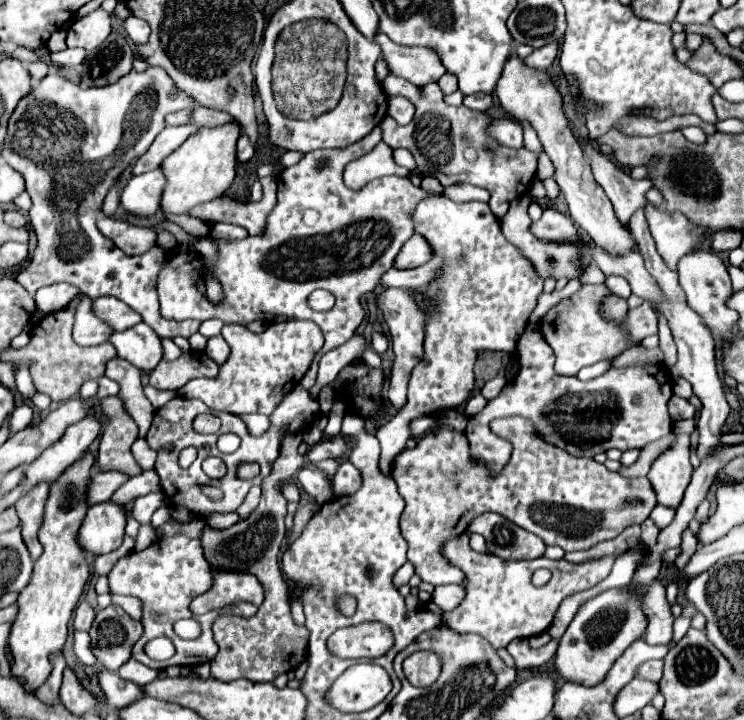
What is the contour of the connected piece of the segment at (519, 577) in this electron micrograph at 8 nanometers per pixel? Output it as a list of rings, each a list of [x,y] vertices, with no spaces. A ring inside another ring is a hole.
[[[466,534],[456,536],[454,540],[448,540],[444,546],[444,552],[452,564],[456,564],[458,568],[464,570],[466,580],[468,580],[468,584],[466,584],[468,594],[466,594],[464,602],[456,610],[444,614],[444,618],[442,618],[444,624],[456,632],[480,634],[496,650],[508,646],[514,638],[530,638],[540,632],[546,632],[554,620],[554,614],[556,614],[560,602],[566,596],[584,592],[584,590],[596,586],[598,582],[602,582],[610,574],[612,564],[618,558],[618,554],[612,554],[612,556],[602,556],[602,558],[594,558],[594,560],[584,560],[580,564],[568,562],[564,558],[562,560],[536,558],[536,560],[506,562],[490,552],[484,552],[484,554],[474,552],[468,546]],[[536,568],[552,570],[552,580],[542,588],[536,588],[530,580],[532,572]]]

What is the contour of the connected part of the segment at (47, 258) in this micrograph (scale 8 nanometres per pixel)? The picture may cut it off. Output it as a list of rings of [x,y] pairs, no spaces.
[[[150,66],[146,72],[128,72],[118,82],[102,88],[80,88],[78,84],[58,76],[48,74],[34,90],[20,100],[16,106],[10,124],[8,136],[4,142],[2,156],[4,160],[24,176],[26,192],[32,198],[30,208],[30,224],[38,236],[38,248],[32,256],[30,266],[18,274],[18,282],[30,292],[36,294],[38,288],[50,286],[56,282],[68,282],[80,288],[82,294],[90,298],[100,296],[116,296],[134,308],[142,320],[152,326],[162,338],[184,336],[190,338],[198,332],[200,320],[166,320],[158,312],[158,294],[156,294],[156,278],[170,254],[164,248],[150,248],[142,256],[126,256],[110,238],[106,238],[98,226],[96,218],[102,208],[104,196],[112,188],[112,184],[120,178],[120,174],[134,164],[142,154],[148,152],[154,138],[166,128],[166,116],[170,112],[178,112],[182,108],[192,106],[194,100],[186,96],[186,92],[178,90],[174,80],[162,70]]]

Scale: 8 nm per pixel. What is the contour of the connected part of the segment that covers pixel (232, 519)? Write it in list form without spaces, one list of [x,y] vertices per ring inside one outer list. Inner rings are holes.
[[[234,512],[234,514],[212,514],[212,516],[208,516],[206,518],[206,522],[208,524],[212,524],[214,528],[228,528],[228,526],[232,526],[232,524],[236,524],[240,520],[240,516]]]

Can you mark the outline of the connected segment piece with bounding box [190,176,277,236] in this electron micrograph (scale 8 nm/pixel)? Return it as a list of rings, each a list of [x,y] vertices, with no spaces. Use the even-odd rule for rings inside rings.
[[[273,176],[265,177],[261,181],[263,198],[260,202],[234,202],[230,198],[216,198],[208,204],[200,204],[190,212],[190,216],[196,216],[200,220],[206,220],[210,224],[216,222],[230,222],[238,224],[248,230],[248,234],[258,236],[262,234],[262,228],[266,226],[266,216],[272,212],[277,201],[277,183]]]

